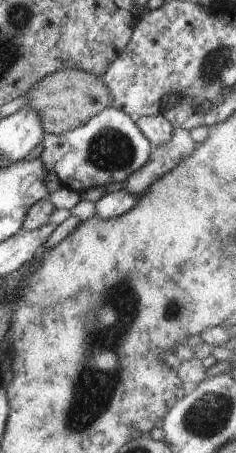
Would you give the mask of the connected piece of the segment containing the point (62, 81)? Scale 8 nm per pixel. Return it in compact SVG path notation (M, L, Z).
M65 69L47 75L25 96L29 98L27 107L40 112L44 132L56 135L79 128L102 110L113 107L110 90L102 77L81 69Z

